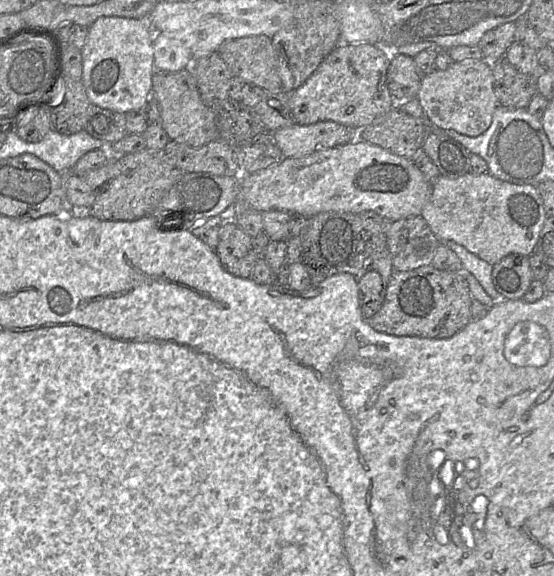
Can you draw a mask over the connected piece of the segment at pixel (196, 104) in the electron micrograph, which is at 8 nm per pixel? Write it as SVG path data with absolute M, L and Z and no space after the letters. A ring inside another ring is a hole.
M190 69L177 72L155 71L152 77L151 98L158 104L160 124L169 140L198 147L217 139L215 113L203 103Z

